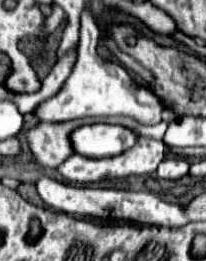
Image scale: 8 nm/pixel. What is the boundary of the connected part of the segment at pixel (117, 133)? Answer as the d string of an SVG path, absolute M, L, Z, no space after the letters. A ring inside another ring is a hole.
M94 123L74 129L70 133L70 143L76 153L92 159L102 159L130 149L136 143L136 133L120 125Z

